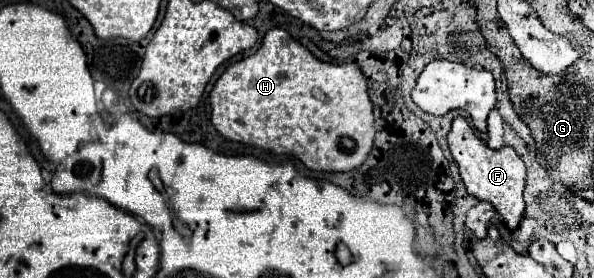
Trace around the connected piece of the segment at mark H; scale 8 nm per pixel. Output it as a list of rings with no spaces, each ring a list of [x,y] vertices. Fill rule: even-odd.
[[[281,27],[269,29],[253,55],[225,69],[213,85],[209,101],[213,109],[211,123],[225,139],[297,157],[313,171],[353,171],[365,163],[373,147],[373,103],[361,69],[355,63],[333,65],[319,61]]]

